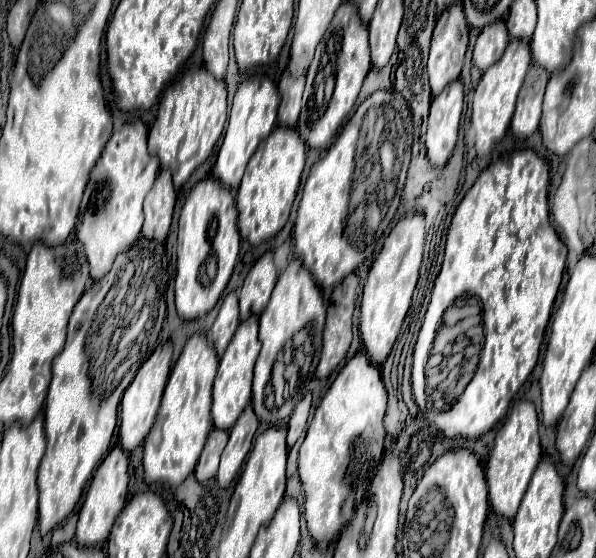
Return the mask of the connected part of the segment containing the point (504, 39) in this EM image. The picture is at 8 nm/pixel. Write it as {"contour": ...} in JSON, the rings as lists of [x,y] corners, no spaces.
{"contour":[[[503,20],[485,26],[473,50],[473,64],[481,72],[485,72],[489,66],[493,66],[501,58],[507,44],[509,44],[509,32]]]}

